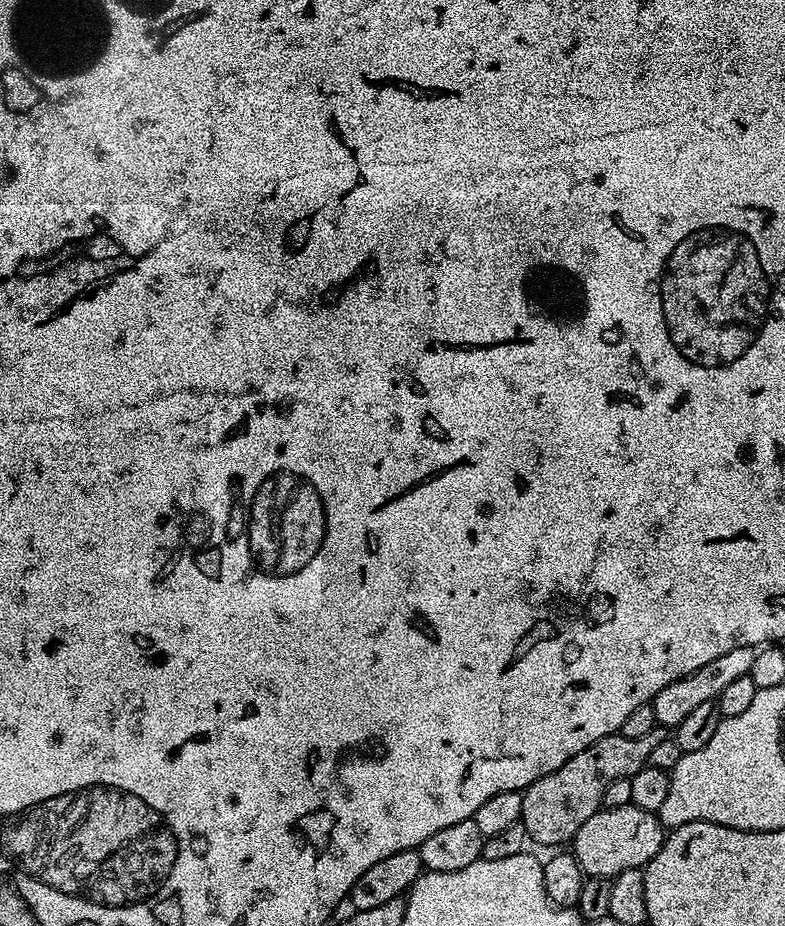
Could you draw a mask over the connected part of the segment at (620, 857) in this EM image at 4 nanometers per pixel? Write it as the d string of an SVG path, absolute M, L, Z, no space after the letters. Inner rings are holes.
M632 803L617 808L601 807L599 812L586 818L582 830L578 830L570 848L585 877L603 876L611 878L622 874L622 870L643 868L662 850L666 829L660 817L650 810L642 810Z

